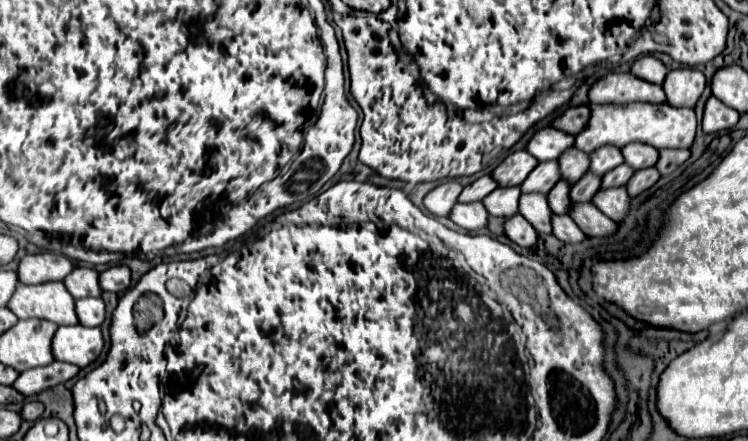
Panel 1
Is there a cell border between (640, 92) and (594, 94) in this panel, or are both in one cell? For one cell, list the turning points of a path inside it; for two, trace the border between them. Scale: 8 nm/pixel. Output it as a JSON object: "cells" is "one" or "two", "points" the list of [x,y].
{"cells":"one","points":[[626,98]]}

